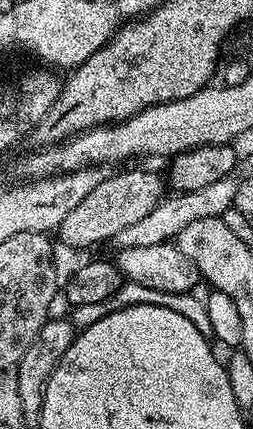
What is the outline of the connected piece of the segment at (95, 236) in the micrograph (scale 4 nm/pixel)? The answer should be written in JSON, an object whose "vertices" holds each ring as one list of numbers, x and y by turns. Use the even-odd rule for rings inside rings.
{"vertices":[[124,170,110,177,107,175,62,220,56,231,57,239,59,237,68,248,90,248,111,241,120,230,152,212,162,200,165,190,163,177,154,172]]}

